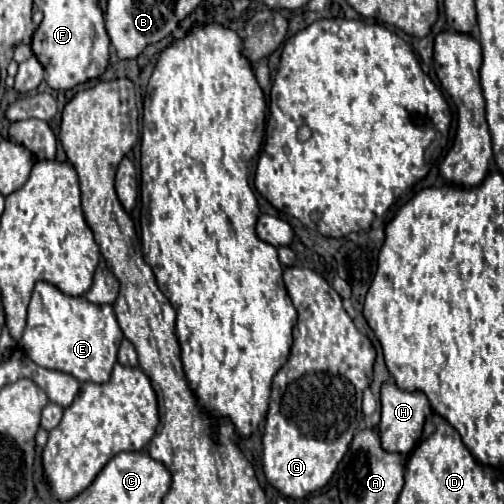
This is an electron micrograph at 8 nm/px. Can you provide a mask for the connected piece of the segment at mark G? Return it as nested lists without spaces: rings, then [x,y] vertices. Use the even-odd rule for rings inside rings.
[[[290,266],[284,268],[284,284],[296,306],[298,322],[292,332],[294,344],[288,362],[272,380],[272,396],[262,434],[262,470],[268,484],[286,498],[296,500],[324,488],[346,454],[362,418],[362,392],[368,386],[368,372],[372,372],[376,350],[372,342],[358,332],[352,318],[342,308],[342,298],[320,274],[308,268]]]

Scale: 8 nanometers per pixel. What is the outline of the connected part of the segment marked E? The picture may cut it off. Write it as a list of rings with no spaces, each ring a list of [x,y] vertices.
[[[36,282],[28,304],[26,328],[20,348],[42,368],[72,374],[80,382],[102,384],[110,380],[116,352],[124,334],[110,304],[92,304],[84,296],[68,296],[50,282]]]

